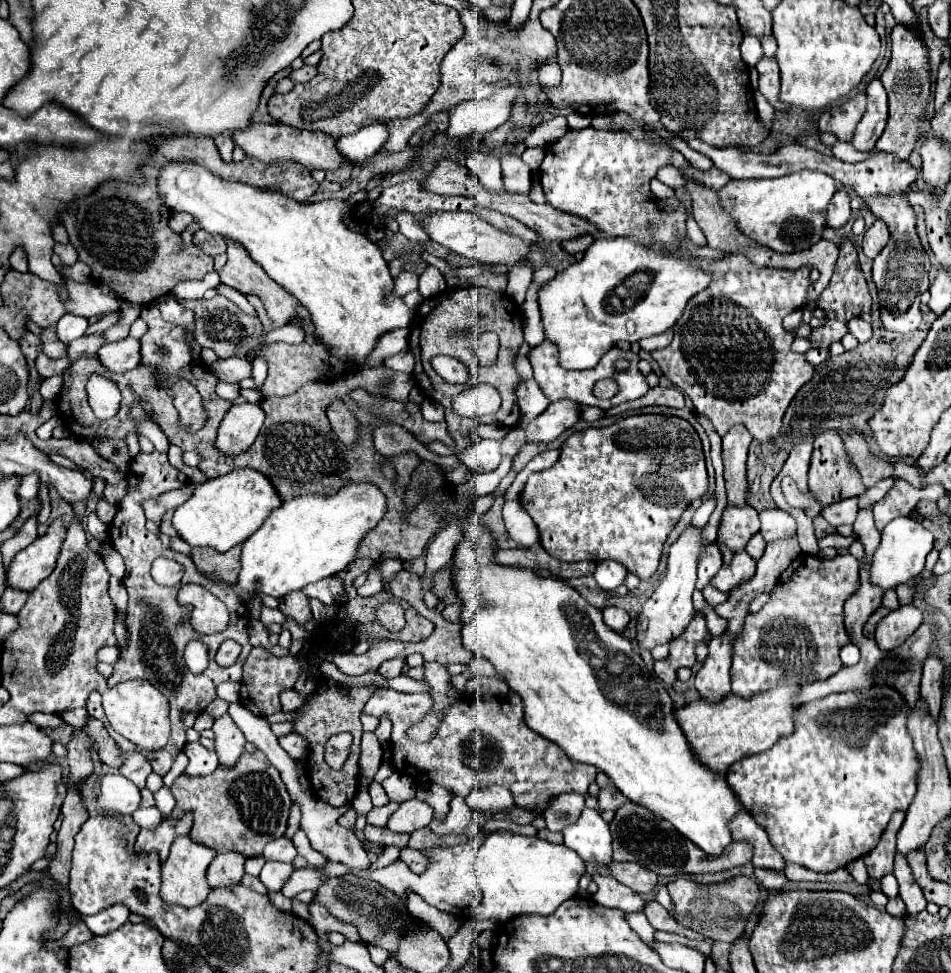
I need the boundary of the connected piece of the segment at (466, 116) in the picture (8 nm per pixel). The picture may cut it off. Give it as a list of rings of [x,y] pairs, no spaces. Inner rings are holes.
[[[513,77],[511,85],[503,87],[499,93],[487,99],[459,103],[449,115],[449,127],[445,129],[445,135],[453,141],[461,141],[471,133],[487,133],[497,129],[507,121],[517,91],[519,77]]]

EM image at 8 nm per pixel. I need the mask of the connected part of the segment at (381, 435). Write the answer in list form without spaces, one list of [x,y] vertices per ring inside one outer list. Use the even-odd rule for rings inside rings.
[[[384,423],[379,426],[373,433],[373,443],[377,451],[384,456],[392,457],[407,451],[415,451],[424,461],[431,461],[442,468],[449,469],[460,464],[457,455],[441,457],[432,453],[412,433],[396,424]]]

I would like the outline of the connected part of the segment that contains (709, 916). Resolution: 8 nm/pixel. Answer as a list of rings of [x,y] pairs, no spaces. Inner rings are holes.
[[[679,877],[679,879],[671,881],[667,885],[667,889],[675,903],[677,921],[681,925],[695,929],[709,939],[727,941],[727,943],[737,941],[739,937],[743,937],[747,933],[749,917],[755,913],[757,901],[761,895],[757,881],[749,879],[749,877],[735,877],[733,881],[719,883],[719,885],[699,885],[699,883]]]

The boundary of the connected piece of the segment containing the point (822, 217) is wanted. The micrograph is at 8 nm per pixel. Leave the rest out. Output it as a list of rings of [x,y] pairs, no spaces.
[[[803,169],[779,179],[733,179],[721,191],[723,209],[737,221],[745,235],[779,253],[795,253],[819,243],[827,229],[827,205],[837,193],[833,177]]]

